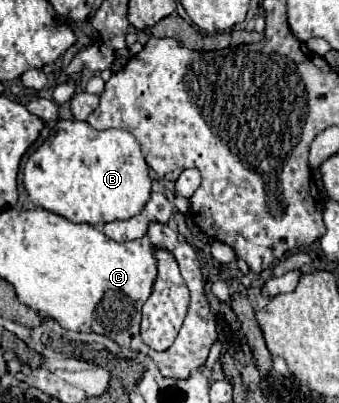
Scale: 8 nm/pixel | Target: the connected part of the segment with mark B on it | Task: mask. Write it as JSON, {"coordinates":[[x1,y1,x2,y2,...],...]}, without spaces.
{"coordinates":[[57,121,57,133,27,159,23,185,37,207,89,225,135,217,151,197,149,165,137,139,121,129,95,131,83,121]]}

